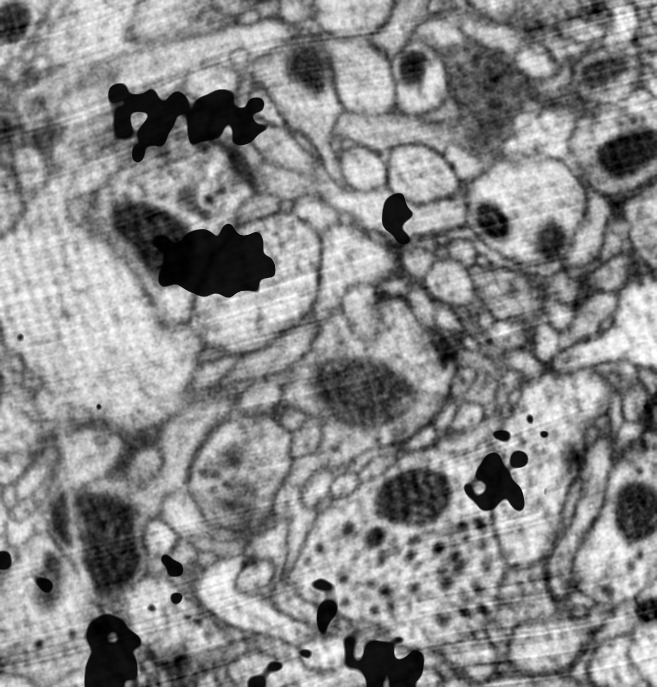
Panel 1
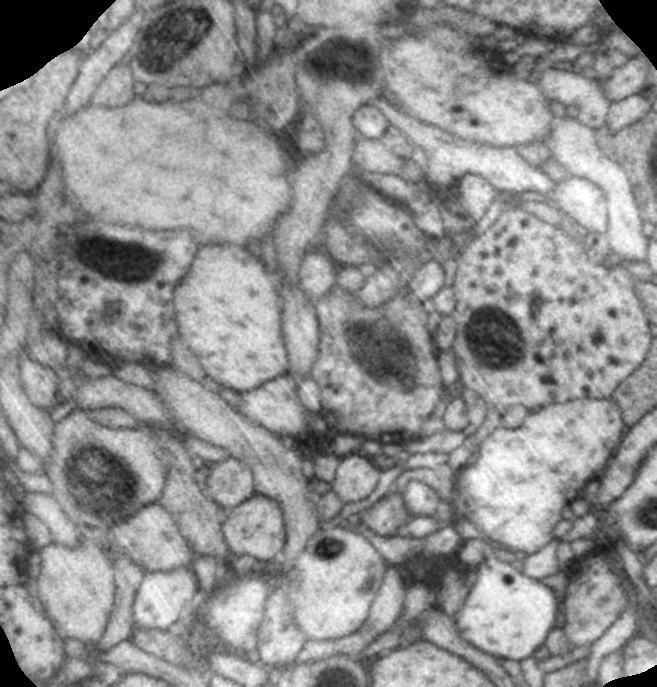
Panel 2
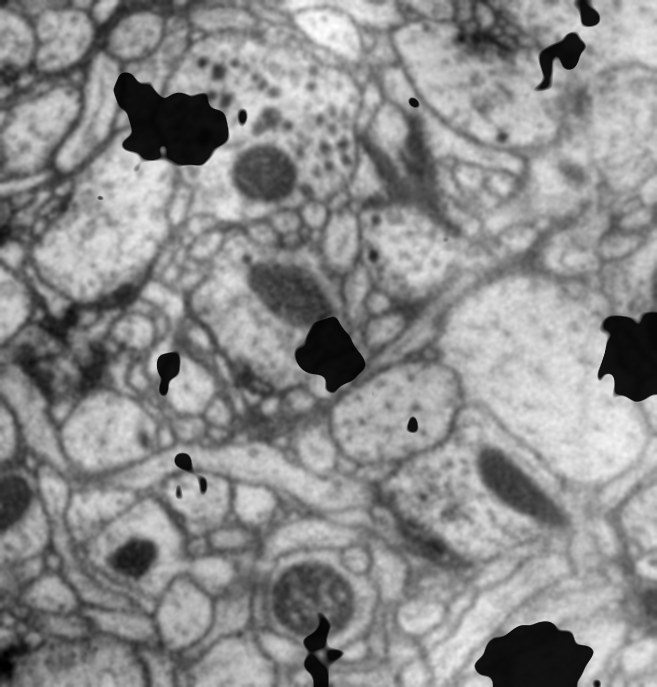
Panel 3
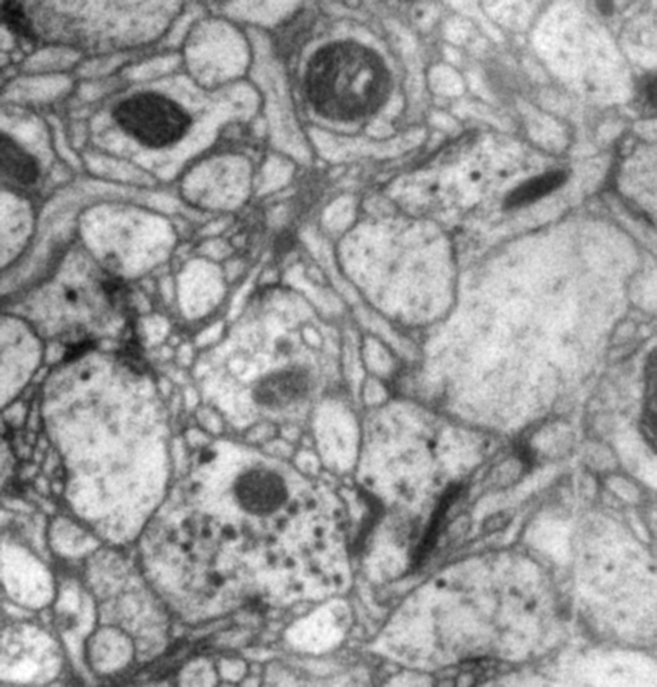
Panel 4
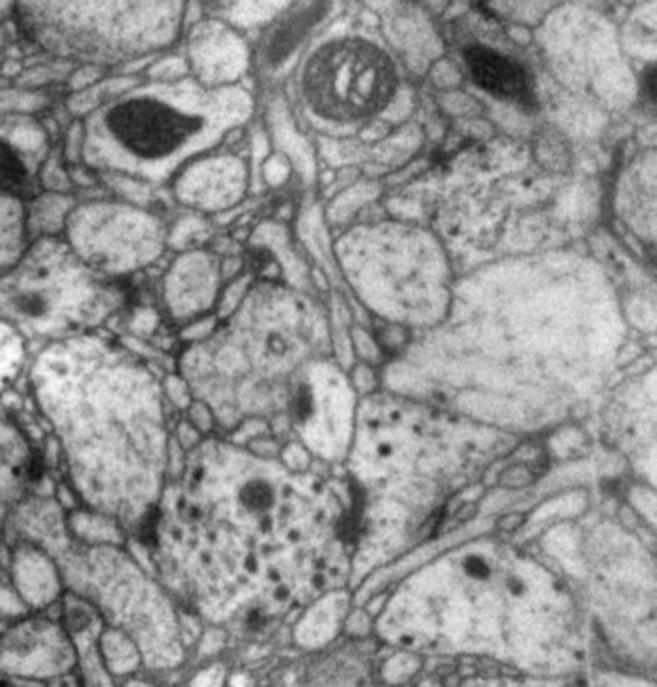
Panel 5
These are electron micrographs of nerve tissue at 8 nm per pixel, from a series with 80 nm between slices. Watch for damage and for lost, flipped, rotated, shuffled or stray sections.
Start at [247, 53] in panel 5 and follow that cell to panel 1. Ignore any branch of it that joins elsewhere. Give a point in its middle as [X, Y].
[419, 73]

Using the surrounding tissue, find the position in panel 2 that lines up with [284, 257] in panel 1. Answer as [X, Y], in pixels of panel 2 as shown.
[239, 348]

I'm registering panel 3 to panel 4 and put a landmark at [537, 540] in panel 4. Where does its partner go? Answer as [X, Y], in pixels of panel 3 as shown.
[552, 164]

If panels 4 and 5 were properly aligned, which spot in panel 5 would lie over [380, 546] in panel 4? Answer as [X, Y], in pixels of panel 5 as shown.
[377, 533]

